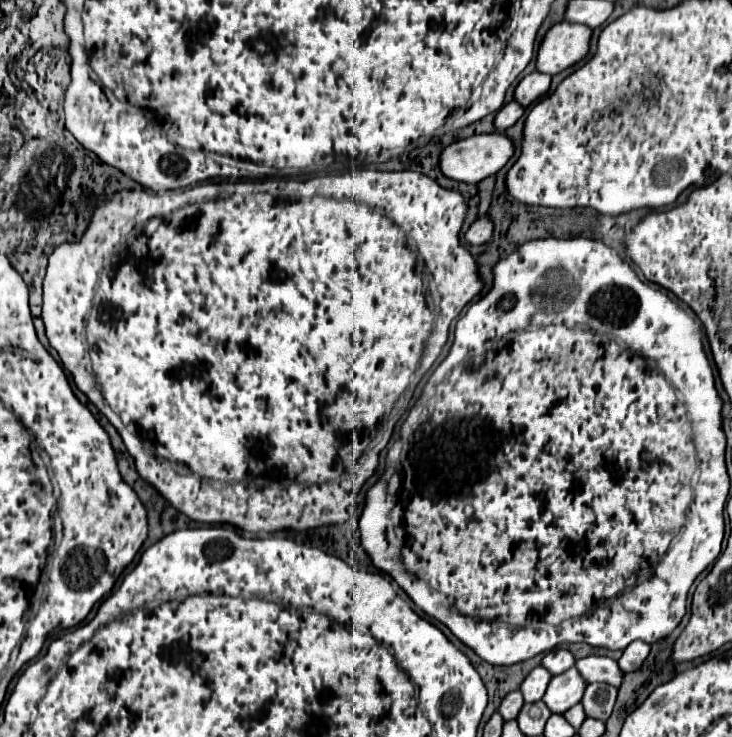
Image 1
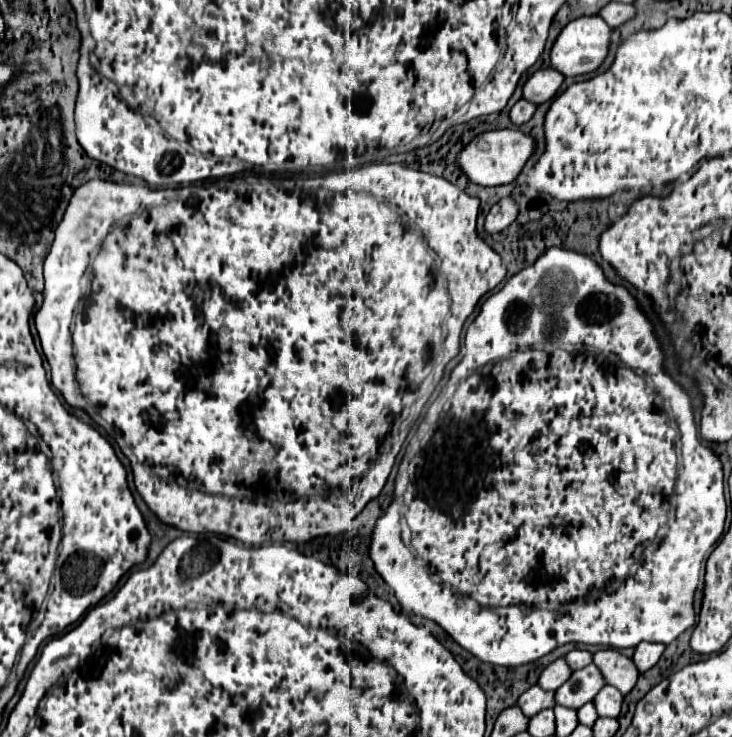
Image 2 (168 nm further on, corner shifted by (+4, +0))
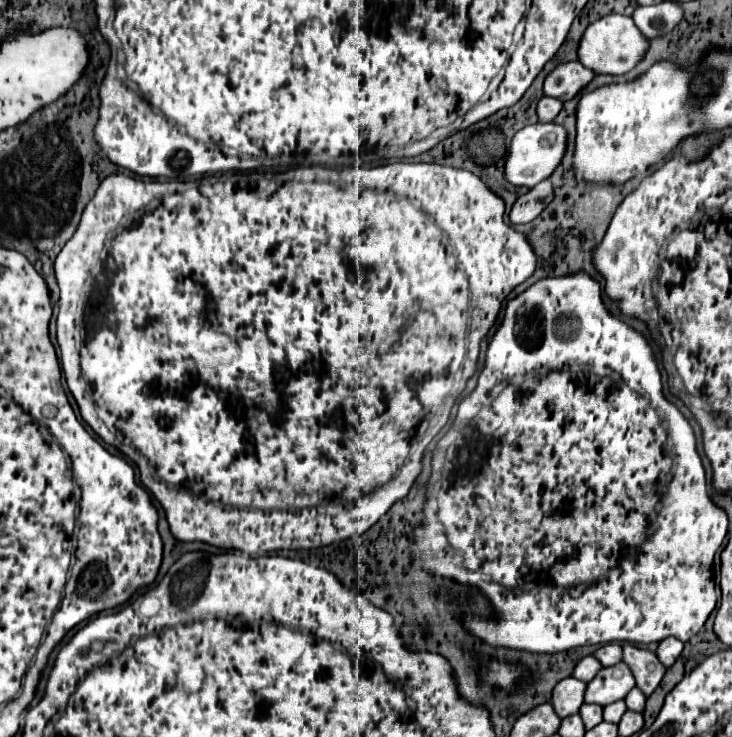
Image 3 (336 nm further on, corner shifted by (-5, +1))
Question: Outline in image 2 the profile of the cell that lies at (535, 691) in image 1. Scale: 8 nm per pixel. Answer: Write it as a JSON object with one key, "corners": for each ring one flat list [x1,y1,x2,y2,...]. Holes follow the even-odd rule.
{"corners":[[559,658,559,660,555,660,553,664,549,664,545,670,543,670,543,674,541,674,541,678,539,678,539,686,543,688,543,690,557,690,563,682,567,682,567,678,571,676,571,668,567,666,567,660,565,658]]}

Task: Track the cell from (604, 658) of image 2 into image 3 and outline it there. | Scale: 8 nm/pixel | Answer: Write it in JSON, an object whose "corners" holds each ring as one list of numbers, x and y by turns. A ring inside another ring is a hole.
{"corners":[[622,645,622,649,624,649,622,661,630,667,636,679,636,687,648,697,660,683,660,677,666,673,664,665,660,665,658,657,652,651,634,645]]}

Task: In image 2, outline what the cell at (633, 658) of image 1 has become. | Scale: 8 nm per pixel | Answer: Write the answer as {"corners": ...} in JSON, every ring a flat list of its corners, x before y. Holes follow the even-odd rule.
{"corners":[[641,642,635,648,635,654,633,654,633,660,635,660,639,672,647,672,649,668,653,668,659,662,663,650,665,650,665,644,659,644,659,642]]}

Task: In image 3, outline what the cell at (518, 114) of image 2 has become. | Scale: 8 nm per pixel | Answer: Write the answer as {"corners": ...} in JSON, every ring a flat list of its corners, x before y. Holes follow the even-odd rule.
{"corners":[[542,97,538,101,538,107,536,107,536,113,538,113,538,121,540,123,550,123,558,111,562,109,562,101,556,101,552,97]]}

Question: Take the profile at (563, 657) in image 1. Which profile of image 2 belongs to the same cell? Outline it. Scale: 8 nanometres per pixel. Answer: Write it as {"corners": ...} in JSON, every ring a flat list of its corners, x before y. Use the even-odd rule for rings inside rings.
{"corners":[[573,650,565,658,567,658,567,662,569,662,569,666,573,670,579,670,579,668,583,668,583,666,587,666,587,664,593,662,593,654,587,652,587,650]]}

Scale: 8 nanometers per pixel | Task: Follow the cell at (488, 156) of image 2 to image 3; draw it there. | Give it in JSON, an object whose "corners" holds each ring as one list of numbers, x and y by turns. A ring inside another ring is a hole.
{"corners":[[536,123,536,125,528,125,528,127,520,129,508,145,506,165,504,165,506,181,512,185,534,187,536,183,540,183,552,175,552,171,556,169,556,165,560,163,560,159,564,155,564,149,566,149,566,131,560,125]]}

